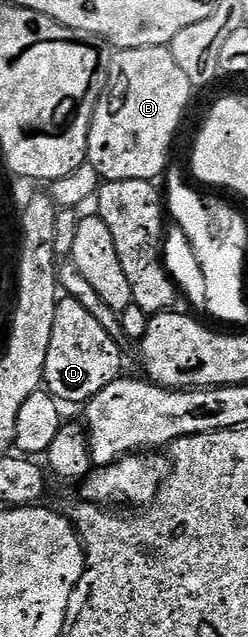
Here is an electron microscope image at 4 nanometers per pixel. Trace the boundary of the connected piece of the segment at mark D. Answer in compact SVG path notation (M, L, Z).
M66 296L60 297L57 304L57 316L53 316L53 336L49 336L49 356L45 356L45 368L43 369L43 381L46 389L55 395L60 403L79 402L86 404L101 388L113 384L124 373L123 370L123 350L119 347L120 343L101 324L95 317L86 310L82 304L77 304L77 300Z

